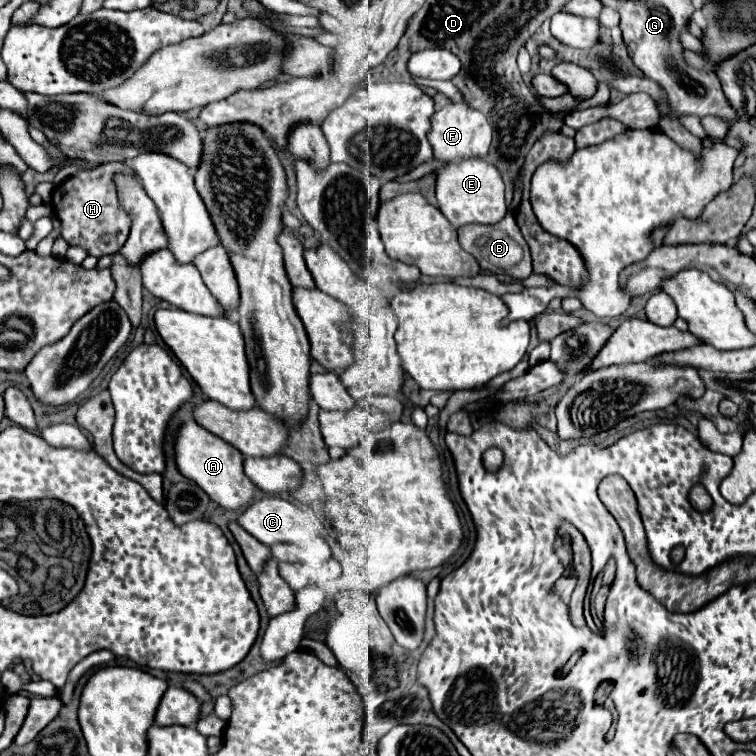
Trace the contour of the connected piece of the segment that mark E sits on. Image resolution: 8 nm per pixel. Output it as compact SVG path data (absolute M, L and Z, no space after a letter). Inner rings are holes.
M466 157L464 161L446 163L436 171L436 197L438 207L444 213L444 217L450 221L454 229L468 225L468 223L484 223L494 225L506 215L506 201L504 201L504 183L498 173L498 169L480 159L480 157Z

